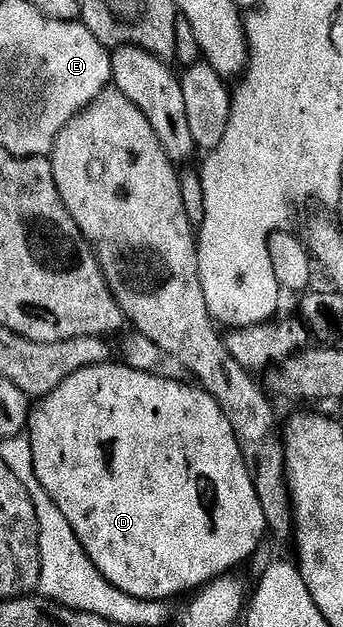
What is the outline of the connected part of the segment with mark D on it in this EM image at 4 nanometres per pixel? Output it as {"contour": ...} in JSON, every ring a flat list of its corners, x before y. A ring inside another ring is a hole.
{"contour":[[106,361,94,367,79,369,79,373,71,373,71,377,67,377,51,394,38,402,41,403,38,407,36,404,30,410,27,434,31,441,35,477,39,477,39,485,47,489,51,501,59,505,59,513,63,513,63,517,67,517,67,522,71,524,71,529,75,529,79,545,83,545,87,557,91,557,91,561,108,583,136,599,173,601,176,595,188,596,206,583,236,572,240,563,245,565,250,562,258,548,266,542,264,539,267,539,263,505,259,505,255,485,251,485,251,473,247,473,247,467,243,465,243,455,239,453,231,423,227,421,215,397,202,391,200,386,189,387,188,382,163,381,163,377,139,373,125,366,124,362,113,362]]}

